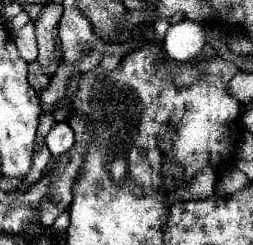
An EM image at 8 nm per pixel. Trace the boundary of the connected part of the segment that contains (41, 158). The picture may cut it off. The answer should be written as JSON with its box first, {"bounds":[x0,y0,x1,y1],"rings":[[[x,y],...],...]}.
{"bounds":[23,136,51,184],"rings":[[[37,136],[33,166],[31,166],[31,172],[23,178],[23,184],[35,184],[45,174],[49,162],[51,162],[51,152],[49,152],[49,148],[45,144],[45,136]]]}

